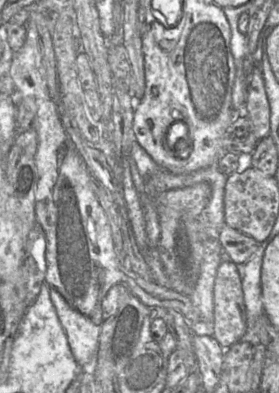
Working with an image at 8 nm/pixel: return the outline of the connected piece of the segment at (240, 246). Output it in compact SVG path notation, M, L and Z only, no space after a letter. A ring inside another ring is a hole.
M226 224L220 230L219 241L223 250L236 265L245 264L262 243Z

